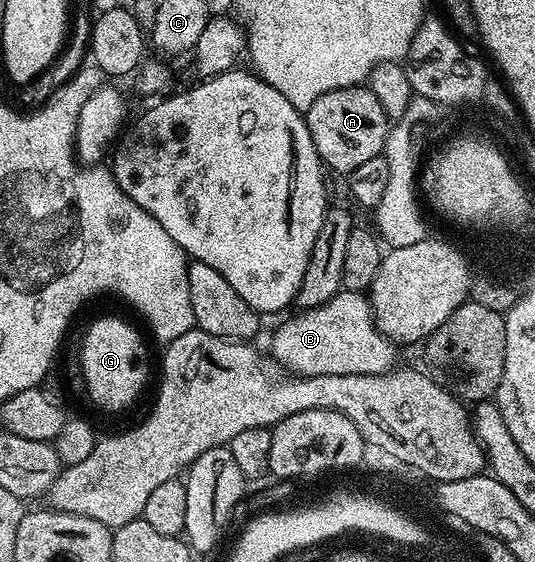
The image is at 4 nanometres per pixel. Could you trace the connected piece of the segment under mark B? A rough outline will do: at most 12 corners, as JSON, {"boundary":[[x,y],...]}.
{"boundary":[[359,291],[273,335],[286,372],[382,375],[398,348]]}

